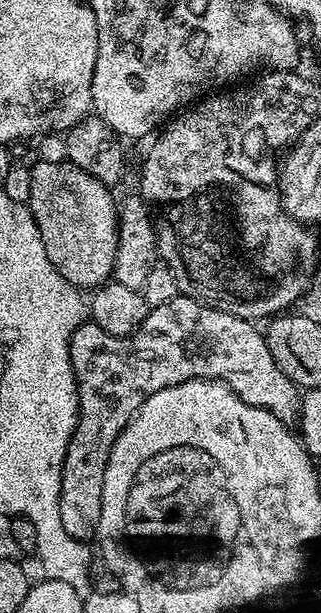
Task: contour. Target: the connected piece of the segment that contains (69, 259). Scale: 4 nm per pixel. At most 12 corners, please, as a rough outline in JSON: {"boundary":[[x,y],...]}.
{"boundary":[[76,164],[32,167],[49,262],[80,290],[112,279],[119,209]]}

